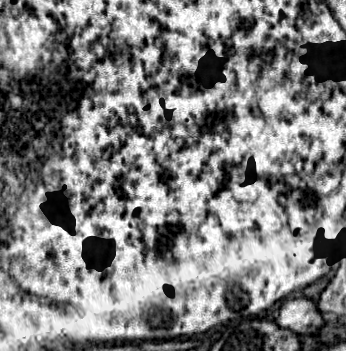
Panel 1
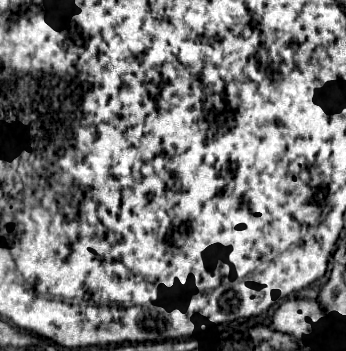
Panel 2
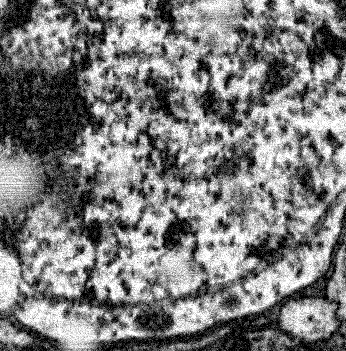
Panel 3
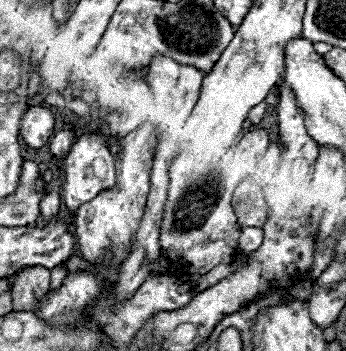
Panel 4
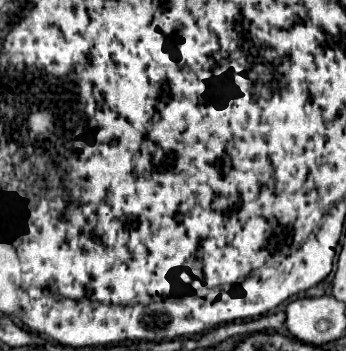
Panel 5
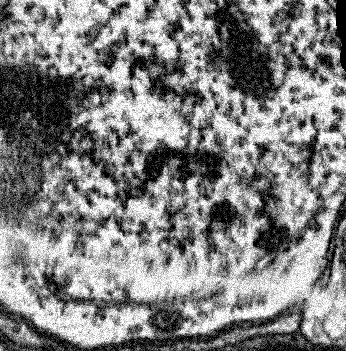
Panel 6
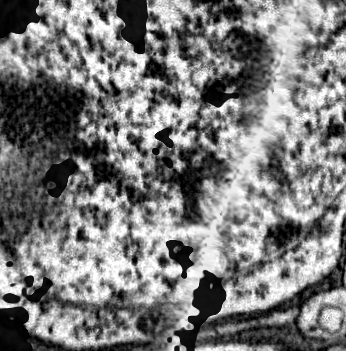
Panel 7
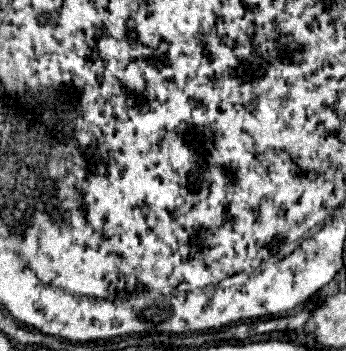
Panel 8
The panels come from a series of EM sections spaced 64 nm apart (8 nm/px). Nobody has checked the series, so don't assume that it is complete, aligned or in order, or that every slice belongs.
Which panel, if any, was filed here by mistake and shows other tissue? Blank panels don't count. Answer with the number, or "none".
4

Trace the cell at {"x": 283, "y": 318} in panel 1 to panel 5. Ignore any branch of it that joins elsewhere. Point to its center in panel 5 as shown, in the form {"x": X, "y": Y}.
{"x": 303, "y": 314}

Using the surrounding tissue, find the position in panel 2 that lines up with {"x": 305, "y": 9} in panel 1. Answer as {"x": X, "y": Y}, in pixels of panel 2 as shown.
{"x": 314, "y": 6}

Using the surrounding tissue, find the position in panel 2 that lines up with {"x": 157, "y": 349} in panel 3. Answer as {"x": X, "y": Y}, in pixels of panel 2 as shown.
{"x": 157, "y": 349}

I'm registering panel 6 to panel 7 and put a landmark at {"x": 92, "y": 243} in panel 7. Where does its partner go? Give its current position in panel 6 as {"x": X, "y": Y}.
{"x": 84, "y": 235}

